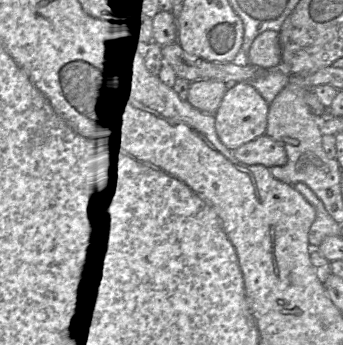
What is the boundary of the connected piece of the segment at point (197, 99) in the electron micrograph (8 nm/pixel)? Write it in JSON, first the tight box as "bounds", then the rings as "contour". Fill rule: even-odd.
{"bounds":[187,80,227,114],"contour":[[[219,80],[193,81],[189,85],[187,102],[205,114],[215,114],[227,91],[227,85]]]}

